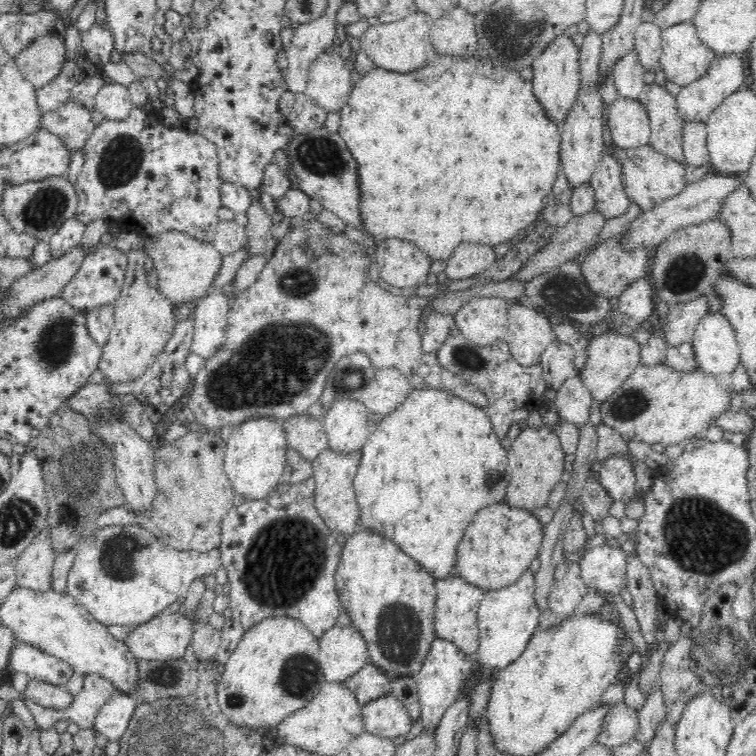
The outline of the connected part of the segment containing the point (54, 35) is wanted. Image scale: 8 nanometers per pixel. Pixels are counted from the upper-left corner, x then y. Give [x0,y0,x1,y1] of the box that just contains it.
[14,30,67,91]

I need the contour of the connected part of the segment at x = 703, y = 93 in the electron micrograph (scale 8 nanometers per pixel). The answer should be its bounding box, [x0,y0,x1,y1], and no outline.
[675,52,746,122]

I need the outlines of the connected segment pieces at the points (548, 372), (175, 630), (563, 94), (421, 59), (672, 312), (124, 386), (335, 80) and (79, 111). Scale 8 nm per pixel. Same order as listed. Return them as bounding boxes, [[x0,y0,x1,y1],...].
[[539,341,577,390],[124,611,195,660],[531,34,581,122],[360,11,433,74],[662,296,709,346],[104,320,194,423],[305,50,357,112],[41,101,95,155]]

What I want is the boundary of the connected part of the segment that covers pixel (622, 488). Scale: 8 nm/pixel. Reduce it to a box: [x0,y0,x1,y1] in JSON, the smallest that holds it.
[597,456,636,519]

